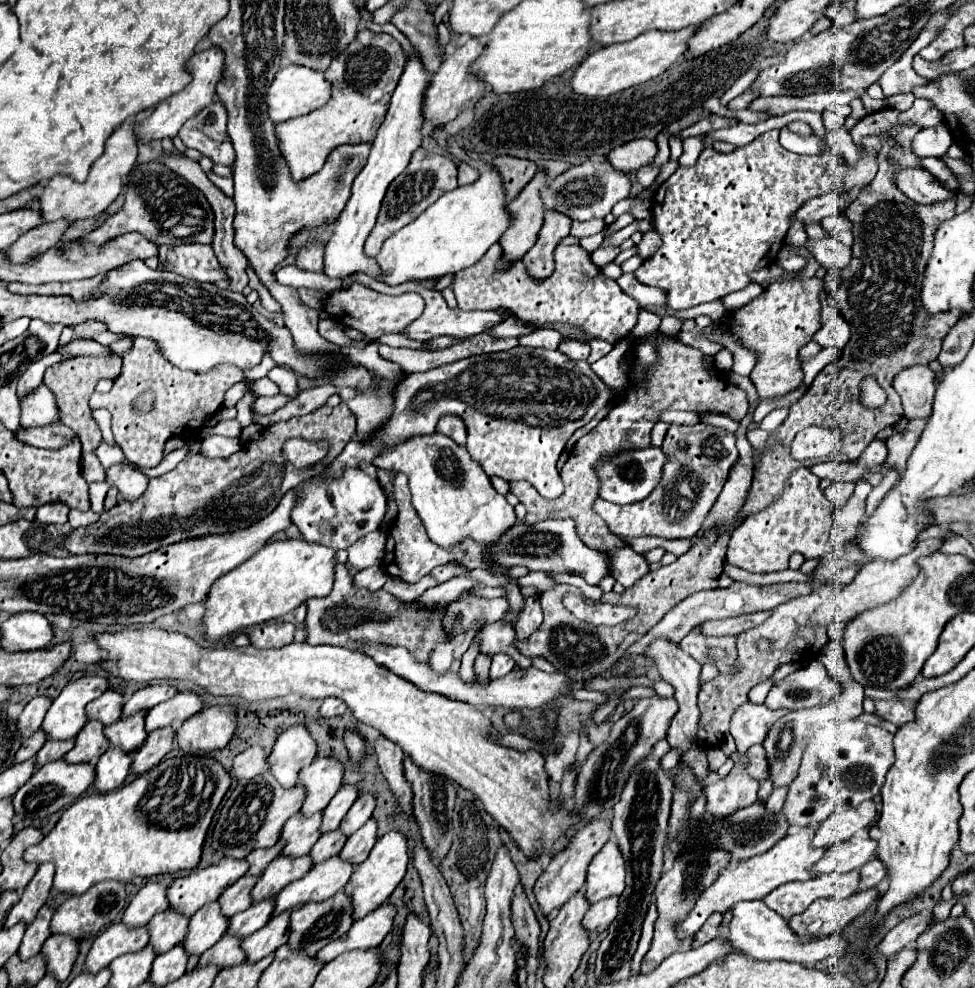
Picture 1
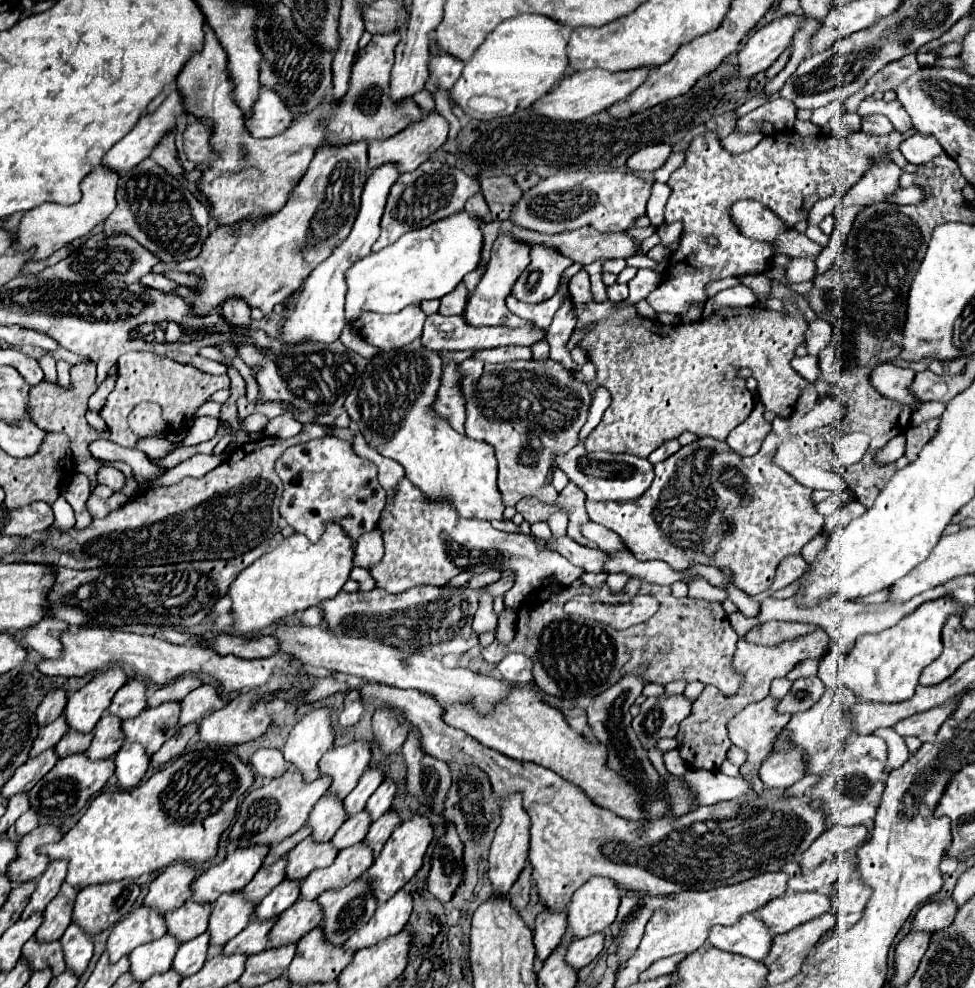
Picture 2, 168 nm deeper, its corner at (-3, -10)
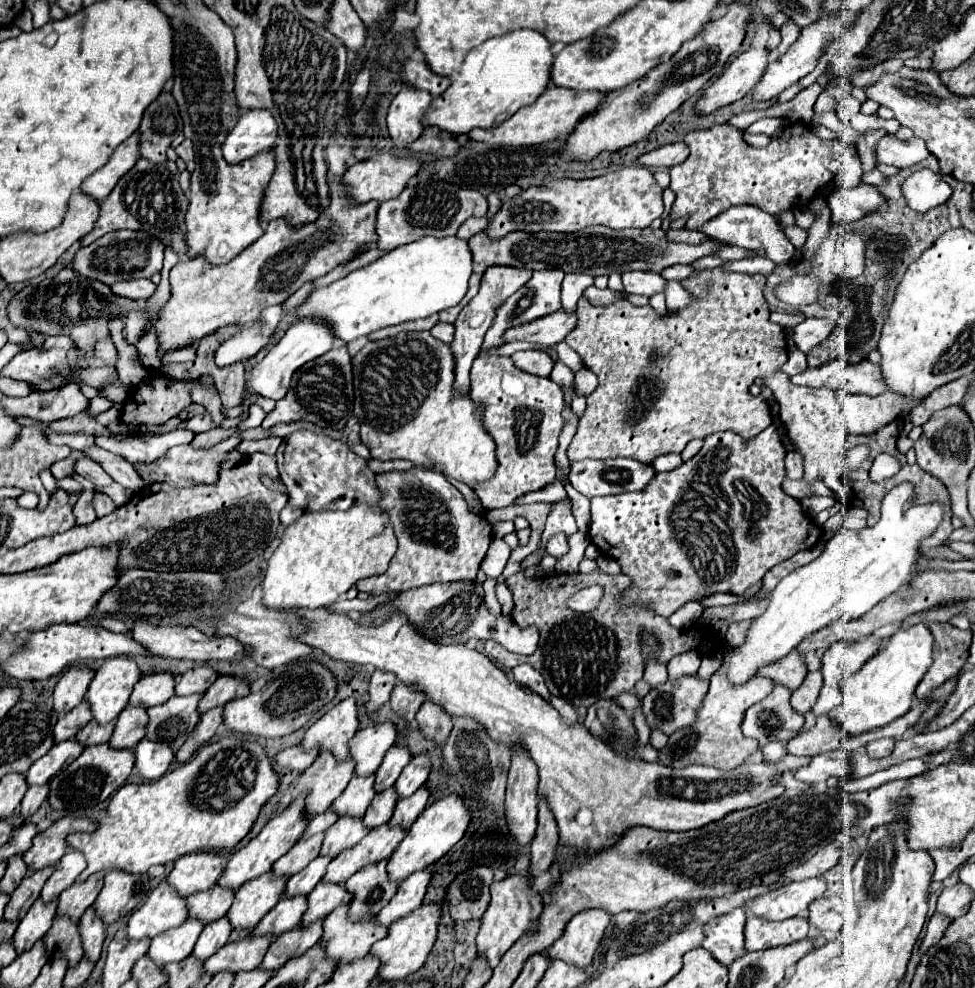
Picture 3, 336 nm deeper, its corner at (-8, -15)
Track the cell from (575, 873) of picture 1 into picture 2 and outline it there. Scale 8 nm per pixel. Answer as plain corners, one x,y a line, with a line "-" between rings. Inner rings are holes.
542,908
534,926
534,948
536,958
540,962
544,962
556,950
564,932
566,932
566,910
562,914
554,914

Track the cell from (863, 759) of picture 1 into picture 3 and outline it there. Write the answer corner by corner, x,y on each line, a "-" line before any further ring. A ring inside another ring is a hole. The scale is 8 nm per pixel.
877,739
877,741
871,741
865,745
867,749
867,757
871,759
883,759
883,757
889,757
891,751
893,751
893,739

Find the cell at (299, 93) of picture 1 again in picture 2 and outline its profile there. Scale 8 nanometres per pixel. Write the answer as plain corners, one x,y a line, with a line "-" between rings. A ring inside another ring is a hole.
260,90
254,108
244,118
244,126
254,138
270,138
274,134
280,134
282,130
286,130
286,126
290,126
290,122
290,110
286,110
282,98
278,98
278,94
274,94
272,90

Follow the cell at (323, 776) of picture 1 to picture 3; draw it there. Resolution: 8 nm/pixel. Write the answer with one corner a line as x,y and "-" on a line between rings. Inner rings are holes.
381,723
359,731
351,739
351,759
355,761
355,773
359,777
373,775
381,765
387,749
395,743
395,727
391,723

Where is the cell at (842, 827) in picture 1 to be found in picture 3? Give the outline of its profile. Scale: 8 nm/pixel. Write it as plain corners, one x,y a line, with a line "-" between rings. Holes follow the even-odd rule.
833,841
817,851
815,857
811,857
807,863
791,869
785,873
785,879
789,881
803,881
807,877
821,877
825,871
829,871
839,861
839,841

